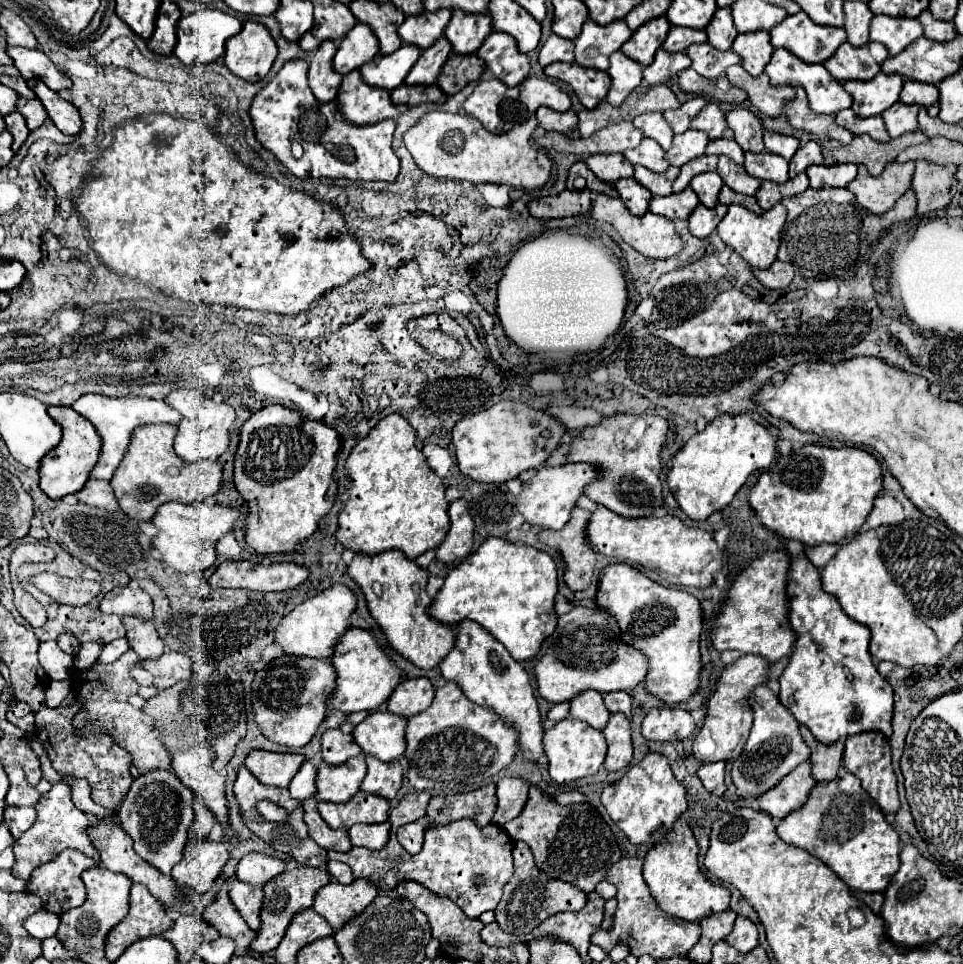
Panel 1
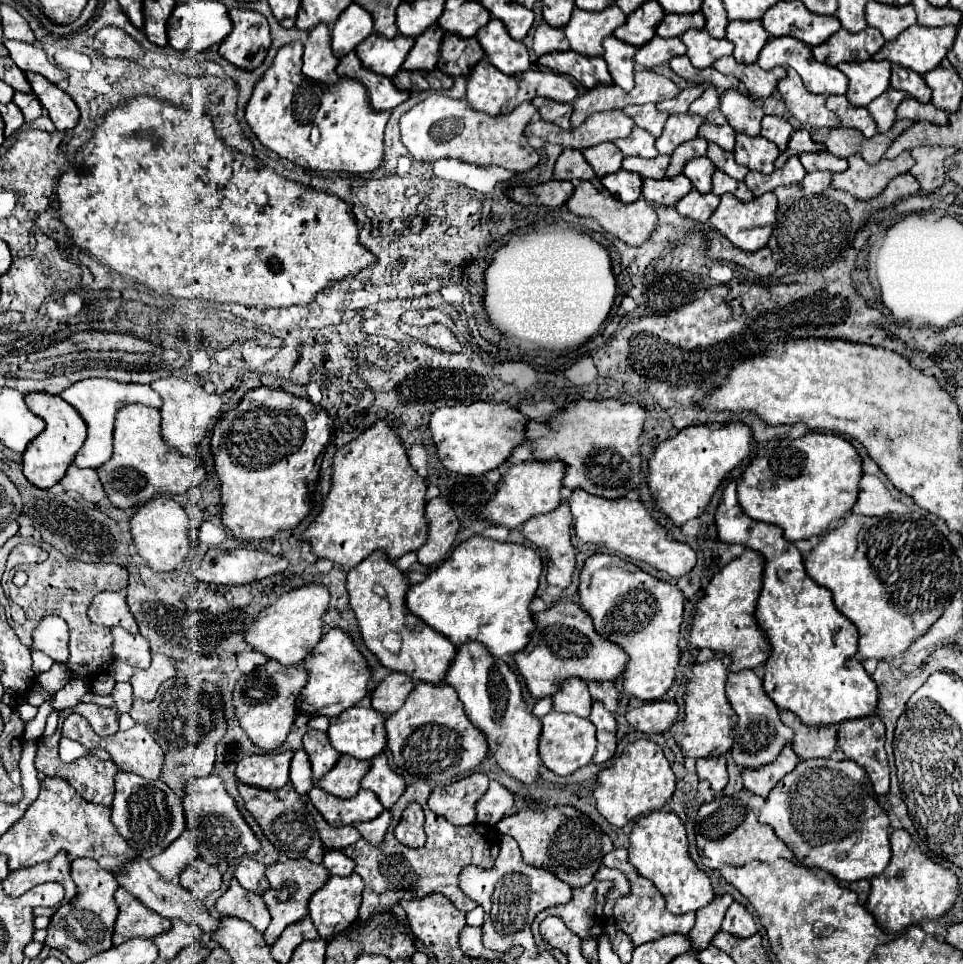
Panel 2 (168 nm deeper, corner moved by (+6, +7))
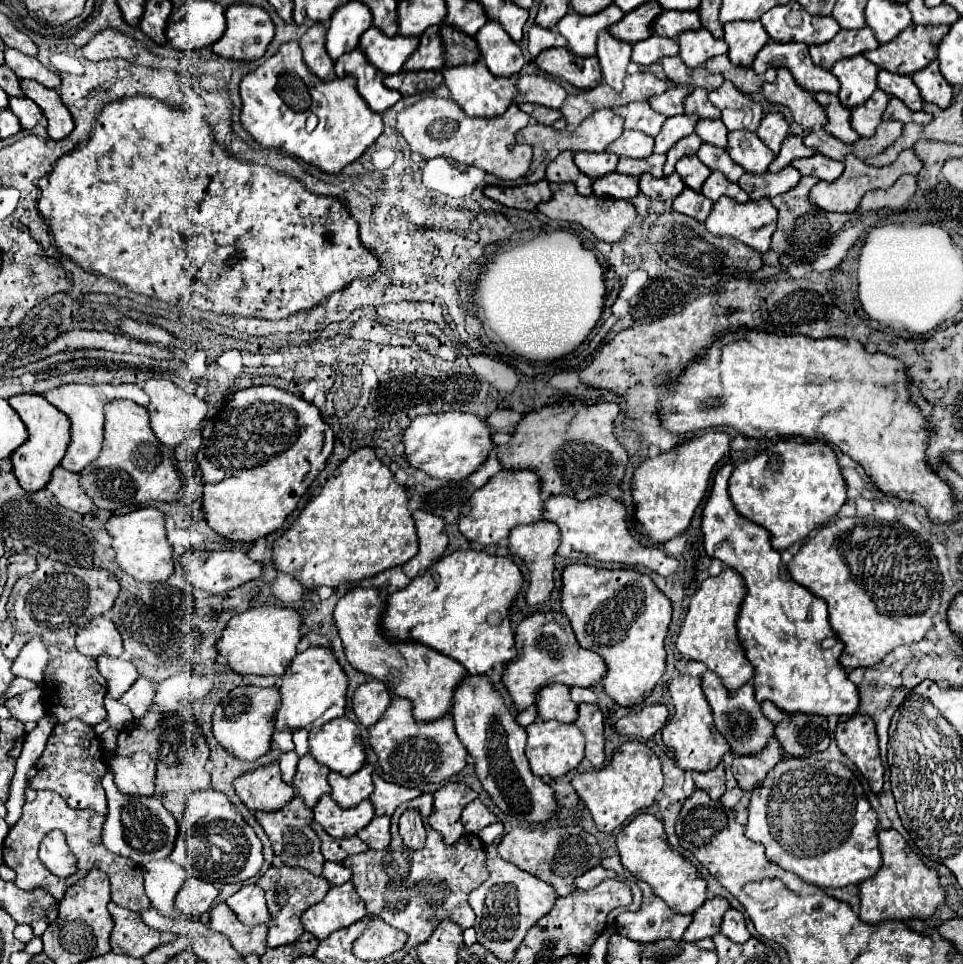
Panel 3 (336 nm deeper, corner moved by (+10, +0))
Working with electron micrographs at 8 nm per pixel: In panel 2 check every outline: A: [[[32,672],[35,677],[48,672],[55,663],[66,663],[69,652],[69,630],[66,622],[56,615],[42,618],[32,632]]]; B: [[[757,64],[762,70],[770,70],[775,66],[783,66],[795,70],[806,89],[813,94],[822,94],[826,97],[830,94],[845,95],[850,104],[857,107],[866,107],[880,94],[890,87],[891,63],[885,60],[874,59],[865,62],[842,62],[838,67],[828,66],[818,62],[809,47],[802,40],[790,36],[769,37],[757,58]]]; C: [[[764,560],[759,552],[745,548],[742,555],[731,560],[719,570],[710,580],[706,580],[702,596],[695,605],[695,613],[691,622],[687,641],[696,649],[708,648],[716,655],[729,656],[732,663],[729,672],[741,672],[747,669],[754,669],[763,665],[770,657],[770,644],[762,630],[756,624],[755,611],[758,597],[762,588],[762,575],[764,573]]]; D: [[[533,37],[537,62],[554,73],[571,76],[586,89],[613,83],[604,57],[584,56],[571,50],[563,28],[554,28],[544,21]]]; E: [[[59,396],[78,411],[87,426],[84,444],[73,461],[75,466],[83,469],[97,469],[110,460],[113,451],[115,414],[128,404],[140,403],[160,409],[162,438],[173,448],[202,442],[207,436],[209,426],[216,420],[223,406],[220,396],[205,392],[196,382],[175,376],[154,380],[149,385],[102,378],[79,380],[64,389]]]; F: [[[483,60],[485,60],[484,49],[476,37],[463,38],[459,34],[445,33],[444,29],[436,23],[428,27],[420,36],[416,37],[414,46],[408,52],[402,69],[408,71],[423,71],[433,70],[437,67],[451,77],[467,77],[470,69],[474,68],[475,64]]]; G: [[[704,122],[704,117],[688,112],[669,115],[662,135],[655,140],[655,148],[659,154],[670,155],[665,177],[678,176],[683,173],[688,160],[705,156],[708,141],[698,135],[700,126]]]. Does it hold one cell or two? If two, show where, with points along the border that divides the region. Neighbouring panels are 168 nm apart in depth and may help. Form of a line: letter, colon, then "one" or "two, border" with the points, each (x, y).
A: two, border (31, 651), (37, 650), (42, 652), (55, 662)
B: two, border (836, 67), (847, 79), (845, 94)
C: one
D: two, border (569, 49), (549, 51), (538, 57)
E: two, border (149, 384), (161, 399), (159, 408)
F: two, border (445, 33), (440, 43), (437, 66)
G: two, border (697, 135), (682, 142), (670, 155)

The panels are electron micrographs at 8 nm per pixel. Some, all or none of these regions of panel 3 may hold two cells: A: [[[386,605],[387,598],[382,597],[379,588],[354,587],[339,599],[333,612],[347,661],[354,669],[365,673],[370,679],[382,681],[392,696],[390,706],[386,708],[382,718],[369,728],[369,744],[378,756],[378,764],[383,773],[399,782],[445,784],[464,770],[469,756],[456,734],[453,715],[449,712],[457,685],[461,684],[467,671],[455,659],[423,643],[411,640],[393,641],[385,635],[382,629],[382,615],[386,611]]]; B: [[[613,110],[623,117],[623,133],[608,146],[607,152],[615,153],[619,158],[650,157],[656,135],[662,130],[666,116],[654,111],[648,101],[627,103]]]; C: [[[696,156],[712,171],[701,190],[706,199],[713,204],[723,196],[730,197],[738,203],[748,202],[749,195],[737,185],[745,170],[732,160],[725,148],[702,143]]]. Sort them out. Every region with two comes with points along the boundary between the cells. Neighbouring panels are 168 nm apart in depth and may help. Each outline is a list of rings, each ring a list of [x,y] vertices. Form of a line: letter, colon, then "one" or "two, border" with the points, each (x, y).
A: two, border (392, 697), (405, 697), (412, 705), (412, 714), (417, 720), (433, 720), (448, 712)
B: two, border (623, 130), (640, 130), (654, 138)
C: two, border (712, 171), (719, 170), (736, 184)

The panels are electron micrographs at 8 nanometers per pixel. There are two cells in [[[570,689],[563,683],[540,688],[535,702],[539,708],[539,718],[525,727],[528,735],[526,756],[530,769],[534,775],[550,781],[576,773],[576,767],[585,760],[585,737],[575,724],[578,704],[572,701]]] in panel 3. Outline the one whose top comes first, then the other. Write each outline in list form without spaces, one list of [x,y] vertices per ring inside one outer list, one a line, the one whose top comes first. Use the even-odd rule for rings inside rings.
[[[563,683],[548,684],[540,688],[535,702],[539,708],[540,720],[575,723],[578,717],[578,704],[572,701],[570,689]]]
[[[538,718],[525,728],[528,735],[526,756],[528,756],[529,766],[534,775],[551,781],[576,773],[576,767],[585,760],[585,737],[575,723],[543,721]]]

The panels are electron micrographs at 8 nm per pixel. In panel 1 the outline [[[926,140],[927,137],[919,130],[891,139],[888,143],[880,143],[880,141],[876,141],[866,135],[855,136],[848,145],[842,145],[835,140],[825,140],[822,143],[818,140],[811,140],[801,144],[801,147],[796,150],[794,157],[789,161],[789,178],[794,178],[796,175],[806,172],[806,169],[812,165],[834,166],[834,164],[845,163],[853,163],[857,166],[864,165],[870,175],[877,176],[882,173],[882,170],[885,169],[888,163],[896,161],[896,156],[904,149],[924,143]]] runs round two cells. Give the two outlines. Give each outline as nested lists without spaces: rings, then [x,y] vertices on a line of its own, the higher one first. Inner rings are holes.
[[[919,130],[891,139],[888,143],[880,143],[872,137],[860,135],[855,136],[848,145],[842,145],[835,140],[822,141],[821,152],[824,157],[833,159],[835,164],[864,165],[870,175],[877,176],[888,163],[896,161],[896,156],[904,149],[926,140],[927,137]]]
[[[811,140],[801,144],[794,157],[789,161],[789,178],[806,172],[806,169],[812,165],[834,166],[834,164],[833,159],[823,156],[820,141]]]

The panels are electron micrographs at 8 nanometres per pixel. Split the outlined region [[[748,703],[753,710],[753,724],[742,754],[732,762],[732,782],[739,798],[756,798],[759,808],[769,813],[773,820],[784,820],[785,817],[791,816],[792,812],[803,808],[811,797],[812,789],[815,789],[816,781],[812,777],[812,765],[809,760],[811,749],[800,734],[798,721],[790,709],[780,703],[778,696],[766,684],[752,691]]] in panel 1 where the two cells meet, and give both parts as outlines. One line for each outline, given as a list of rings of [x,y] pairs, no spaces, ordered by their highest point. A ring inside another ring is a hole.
[[[766,684],[752,691],[748,703],[753,710],[753,724],[742,754],[732,762],[730,775],[739,798],[759,798],[779,785],[801,763],[808,761],[811,749],[800,734],[798,721],[790,709],[780,703]]]
[[[810,760],[804,761],[792,773],[784,777],[779,785],[756,798],[756,801],[759,808],[769,813],[773,820],[784,820],[785,817],[791,816],[792,812],[796,812],[807,804],[815,786],[811,762]]]

